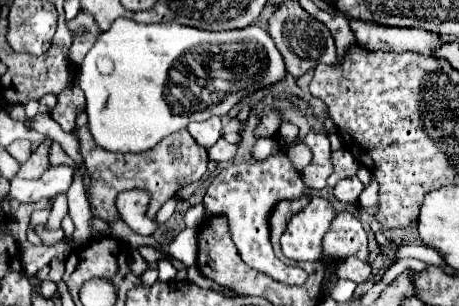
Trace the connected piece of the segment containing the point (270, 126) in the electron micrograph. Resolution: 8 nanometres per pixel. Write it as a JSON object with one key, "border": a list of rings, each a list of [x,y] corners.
{"border":[[[269,111],[261,117],[259,125],[255,127],[253,135],[259,139],[259,137],[277,137],[277,131],[279,131],[279,125],[281,125],[281,119],[283,115],[279,111]]]}

